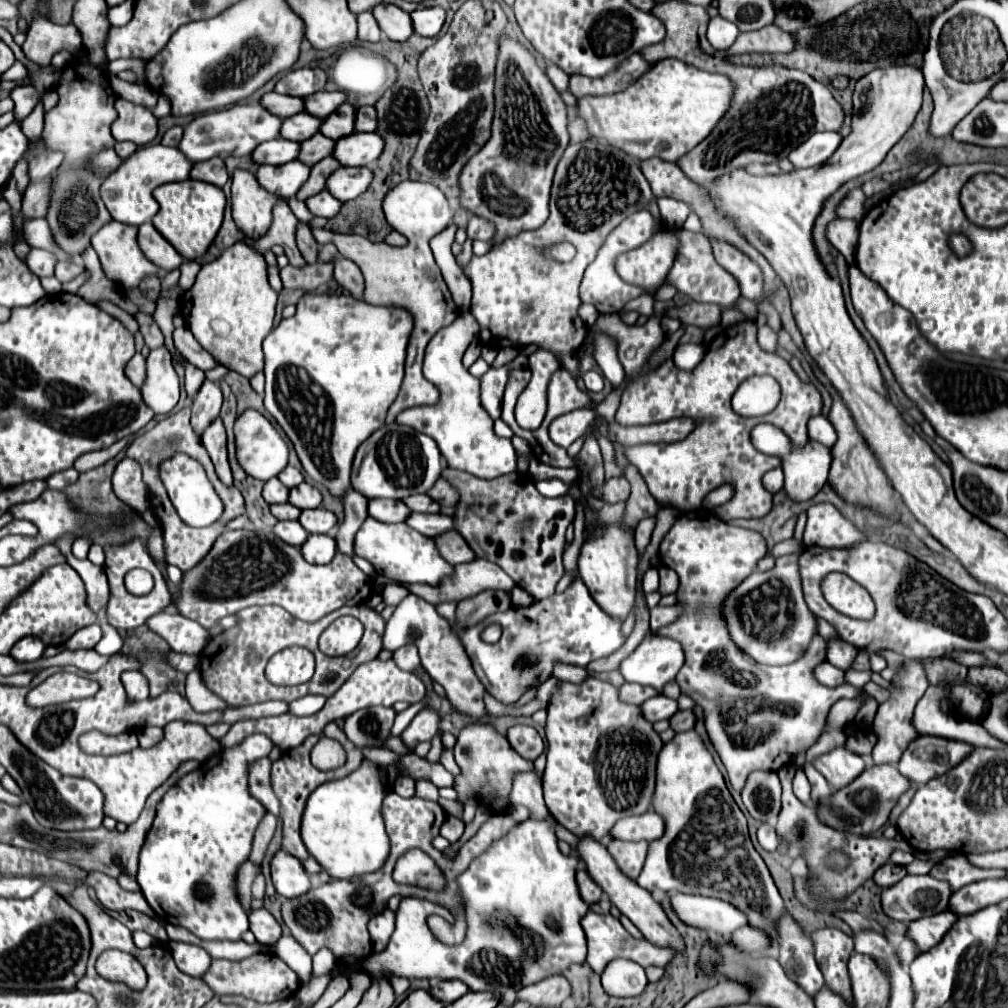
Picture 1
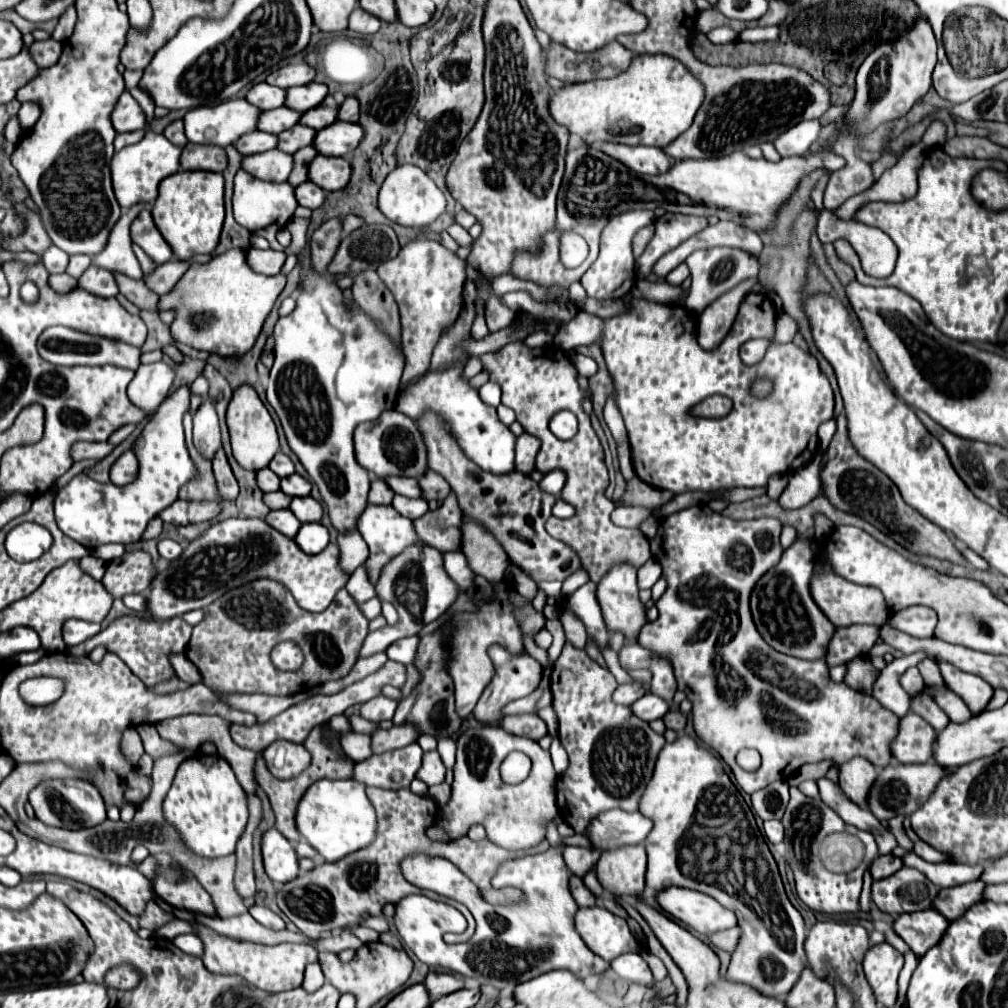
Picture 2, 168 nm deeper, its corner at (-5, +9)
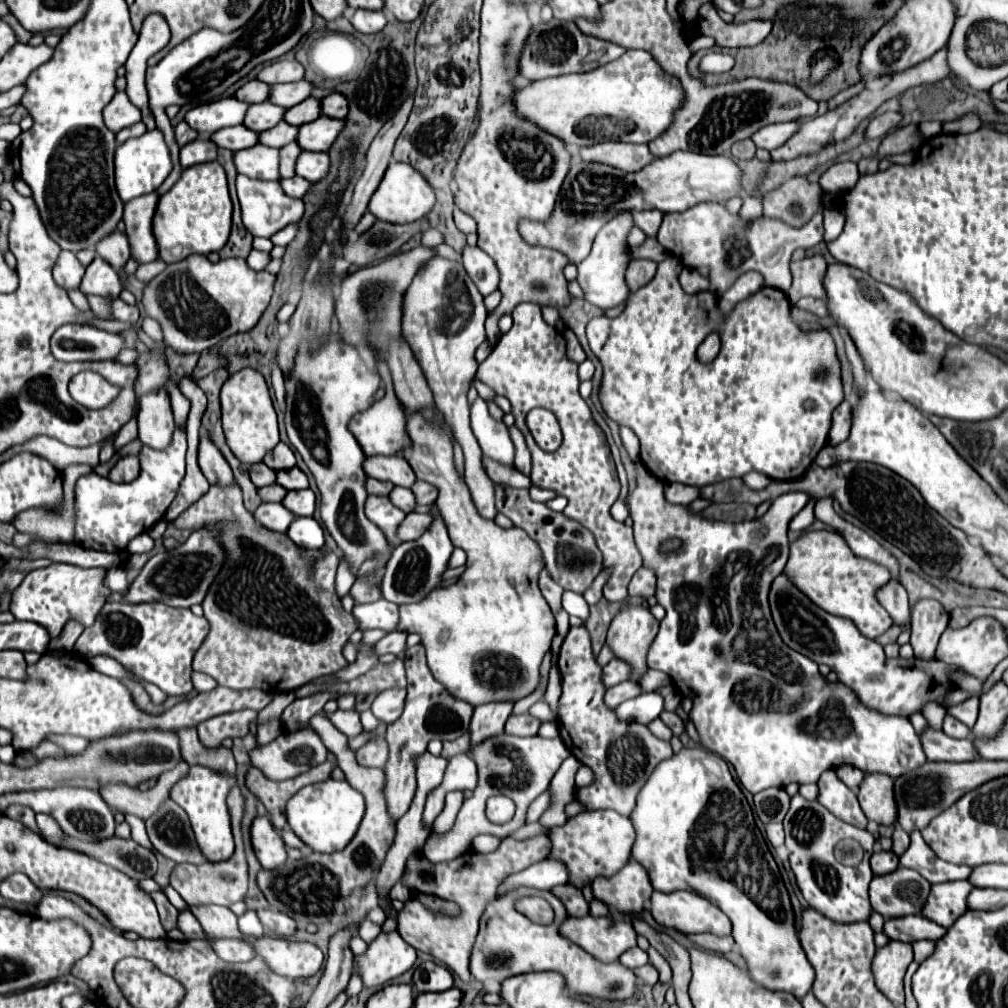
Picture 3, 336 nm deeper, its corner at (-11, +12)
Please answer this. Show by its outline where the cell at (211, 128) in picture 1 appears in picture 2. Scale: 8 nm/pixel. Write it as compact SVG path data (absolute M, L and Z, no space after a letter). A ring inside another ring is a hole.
M229 99L229 101L225 101L221 105L215 105L215 107L191 109L183 117L183 121L185 121L185 135L187 135L187 139L191 143L197 143L197 145L227 147L227 145L233 145L243 135L255 131L261 113L263 111L259 107L247 103L247 99Z

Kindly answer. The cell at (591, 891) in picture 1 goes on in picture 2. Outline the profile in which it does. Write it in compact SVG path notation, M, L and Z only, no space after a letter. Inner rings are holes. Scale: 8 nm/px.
M571 875L571 893L575 895L575 901L579 907L593 907L597 901L597 897L589 891L589 887L577 875Z

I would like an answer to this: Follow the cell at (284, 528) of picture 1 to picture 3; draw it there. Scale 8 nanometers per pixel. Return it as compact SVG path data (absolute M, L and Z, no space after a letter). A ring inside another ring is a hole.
M269 502L261 504L253 512L253 516L261 526L265 526L273 532L287 532L289 524L295 520L295 516L283 504L269 504Z

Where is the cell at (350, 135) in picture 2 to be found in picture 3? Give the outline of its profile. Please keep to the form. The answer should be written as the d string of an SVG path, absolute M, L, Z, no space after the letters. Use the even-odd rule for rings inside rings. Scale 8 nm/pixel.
M319 116L317 120L313 120L311 124L299 126L297 132L297 144L301 150L313 150L313 152L327 152L333 144L333 140L337 138L337 134L341 132L343 122L335 120L335 118L327 118L327 116Z

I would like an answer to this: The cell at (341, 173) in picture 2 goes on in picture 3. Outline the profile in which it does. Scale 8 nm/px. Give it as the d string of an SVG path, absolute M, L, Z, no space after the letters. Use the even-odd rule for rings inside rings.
M301 152L295 164L295 174L309 182L317 182L327 174L327 168L329 156L325 152Z

